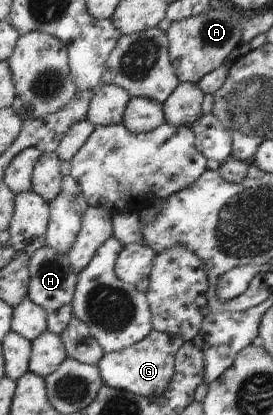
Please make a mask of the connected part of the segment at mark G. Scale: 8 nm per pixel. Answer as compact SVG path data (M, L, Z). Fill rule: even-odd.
M153 330L145 339L117 352L107 352L96 363L105 385L118 390L127 390L141 397L153 397L163 393L176 370L175 356L185 341L177 335Z

